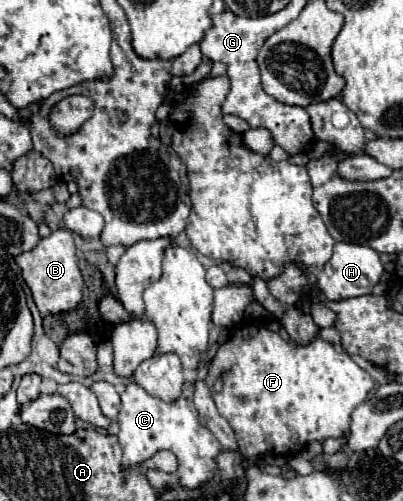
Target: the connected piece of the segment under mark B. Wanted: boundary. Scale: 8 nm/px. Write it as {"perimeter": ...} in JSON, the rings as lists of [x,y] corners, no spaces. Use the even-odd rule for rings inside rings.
{"perimeter":[[[57,229],[49,237],[41,239],[39,245],[23,255],[17,257],[17,263],[21,267],[23,279],[29,285],[33,293],[33,301],[41,315],[55,315],[65,313],[77,307],[83,293],[83,277],[77,267],[77,255],[75,255],[75,243],[73,235],[67,229]]]}

